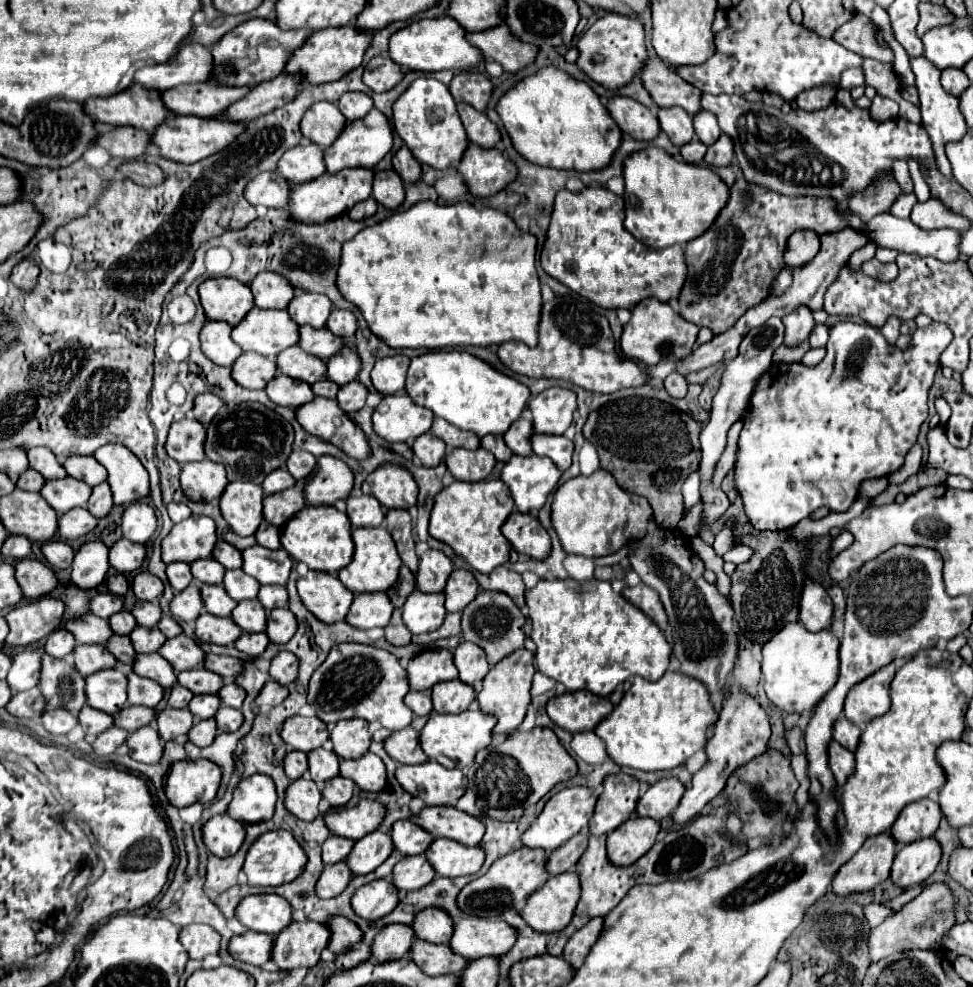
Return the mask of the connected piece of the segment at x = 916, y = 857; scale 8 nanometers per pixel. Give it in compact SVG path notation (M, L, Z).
M923 837L919 841L907 843L899 849L893 861L891 879L895 885L907 889L911 885L923 883L929 875L935 873L941 861L941 845L931 837Z

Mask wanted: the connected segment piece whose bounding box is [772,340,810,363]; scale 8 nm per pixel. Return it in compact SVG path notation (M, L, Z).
M808 340L805 343L802 343L797 348L787 347L785 345L781 345L775 350L773 354L773 361L774 362L785 362L785 363L792 363L792 362L800 362L803 358L803 355L810 349L810 345Z

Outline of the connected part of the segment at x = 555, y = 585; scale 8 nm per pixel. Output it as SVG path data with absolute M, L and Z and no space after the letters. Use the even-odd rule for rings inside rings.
M595 577L585 581L539 579L525 597L533 623L531 639L537 645L535 667L563 683L567 691L587 689L609 697L629 677L639 675L647 681L657 681L667 671L671 647L661 629L623 595L617 595L609 581Z

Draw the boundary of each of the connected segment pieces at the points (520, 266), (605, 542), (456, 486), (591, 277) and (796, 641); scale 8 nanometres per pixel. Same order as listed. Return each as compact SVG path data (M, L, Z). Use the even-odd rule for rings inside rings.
M419 201L411 209L403 213L393 213L381 223L369 225L363 231L359 231L353 239L343 243L343 253L341 253L341 263L337 269L337 289L339 293L353 305L359 307L363 313L369 329L385 341L393 349L437 349L437 347L449 347L449 345L499 345L505 341L523 341L531 347L537 345L537 325L541 317L541 287L539 287L539 277L535 271L535 249L537 249L537 239L535 235L521 231L515 221L505 215L503 211L483 207L477 209L471 203L453 203L453 205L437 205L433 201Z
M605 469L565 481L553 495L551 523L565 553L603 557L619 551L631 537L643 537L651 523L653 509L645 497L623 491Z
M499 479L481 483L453 481L435 497L429 519L429 535L447 543L455 555L463 557L475 571L491 573L495 567L509 561L511 543L501 533L501 525L513 511L513 501L507 485Z
M585 187L579 193L561 189L555 197L551 225L541 251L539 263L543 271L555 277L557 281L561 281L563 285L567 285L571 291L579 293L581 297L605 309L619 309L619 307L631 309L633 305L637 305L641 299L647 297L655 297L659 301L669 301L671 297L679 297L679 291L687 275L683 247L671 245L671 249L647 249L641 241L635 241L635 237L627 233L627 229L623 227L623 217L625 217L623 197L611 193L605 187Z
M799 623L785 625L763 645L761 671L769 701L785 713L811 711L837 681L839 671L837 649L839 639L829 629L811 633Z

